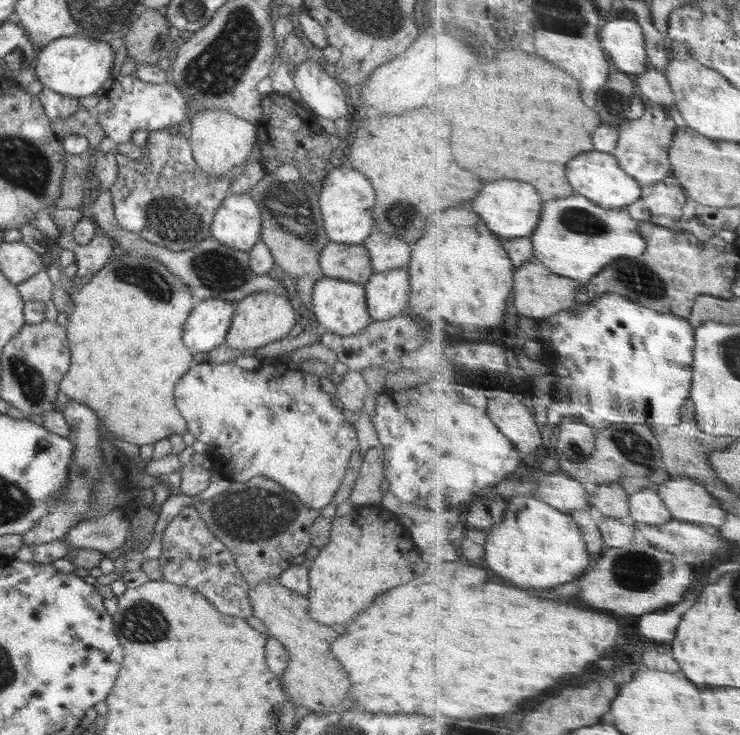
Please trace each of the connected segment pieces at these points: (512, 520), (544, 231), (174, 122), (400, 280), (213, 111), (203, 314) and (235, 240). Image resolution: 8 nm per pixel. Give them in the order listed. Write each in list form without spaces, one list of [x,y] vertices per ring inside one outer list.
[[[534,494],[514,497],[508,501],[505,521],[487,531],[486,560],[491,572],[516,582],[516,586],[526,588],[553,588],[558,584],[568,584],[578,580],[586,570],[594,567],[593,556],[590,554],[588,541],[585,539],[581,526],[574,516],[567,511],[556,508]]]
[[[579,193],[570,198],[546,201],[541,226],[531,236],[535,244],[535,256],[562,276],[588,282],[600,274],[604,266],[610,266],[618,262],[618,259],[642,256],[649,250],[649,241],[641,233],[640,220],[636,218],[629,213],[628,208],[610,210]]]
[[[118,73],[114,77],[110,76],[96,93],[99,101],[92,110],[96,124],[104,130],[105,136],[114,140],[117,145],[131,140],[132,135],[138,130],[155,132],[173,129],[188,118],[188,98],[170,80],[162,84],[150,84],[134,74]]]
[[[410,269],[372,273],[364,287],[366,306],[374,321],[390,320],[407,313],[411,297]]]
[[[207,107],[199,111],[194,118],[190,120],[192,128],[189,133],[189,143],[192,154],[197,165],[208,176],[223,177],[230,175],[234,166],[248,163],[251,156],[252,146],[258,143],[259,135],[257,125],[249,121],[242,120],[235,114],[223,111],[221,108]]]
[[[226,299],[196,301],[184,325],[184,344],[195,353],[220,346],[225,342],[234,307],[235,302]]]
[[[248,193],[225,196],[216,209],[211,224],[211,236],[220,244],[249,252],[261,240],[261,212]]]

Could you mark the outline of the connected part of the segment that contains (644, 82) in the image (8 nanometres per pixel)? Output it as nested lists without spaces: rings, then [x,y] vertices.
[[[650,64],[649,70],[639,75],[637,82],[649,103],[666,108],[677,104],[670,79],[658,67]]]

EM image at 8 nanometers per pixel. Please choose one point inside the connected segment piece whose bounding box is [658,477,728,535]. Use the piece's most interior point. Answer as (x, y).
(688, 500)

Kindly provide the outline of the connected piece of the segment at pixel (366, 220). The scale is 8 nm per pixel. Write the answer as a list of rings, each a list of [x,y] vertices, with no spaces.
[[[335,162],[323,177],[319,204],[327,237],[332,242],[360,245],[376,230],[373,219],[374,188],[362,172],[347,162]]]

